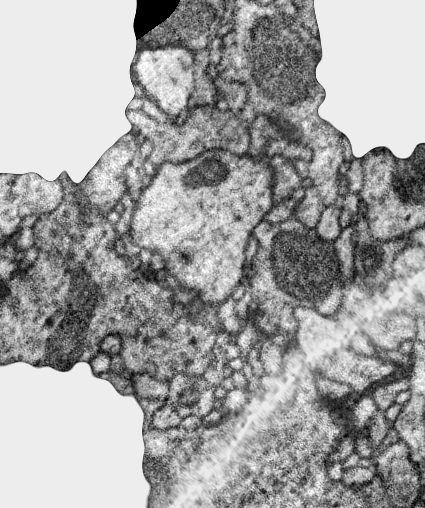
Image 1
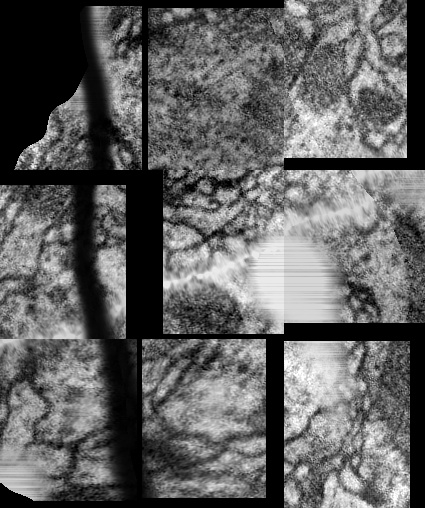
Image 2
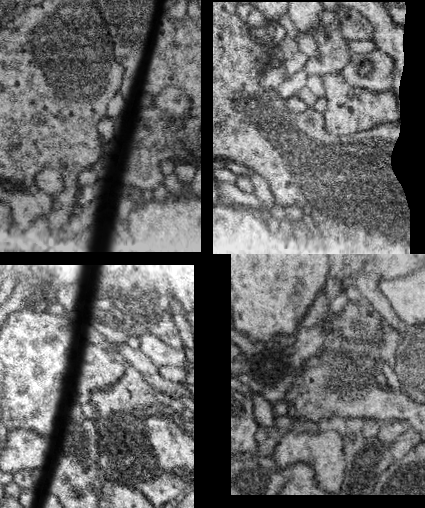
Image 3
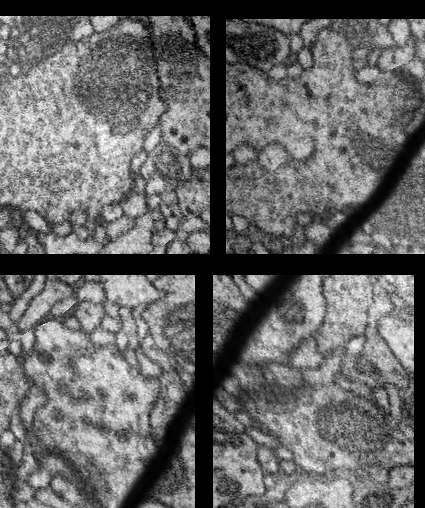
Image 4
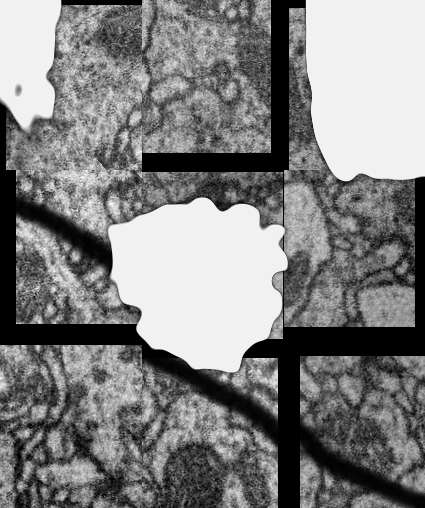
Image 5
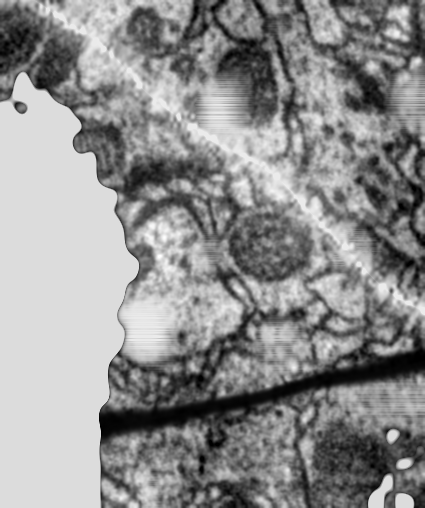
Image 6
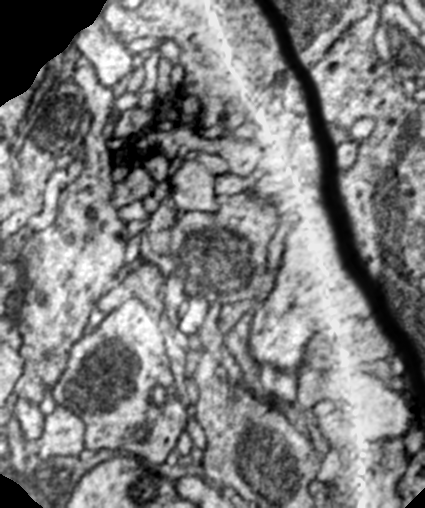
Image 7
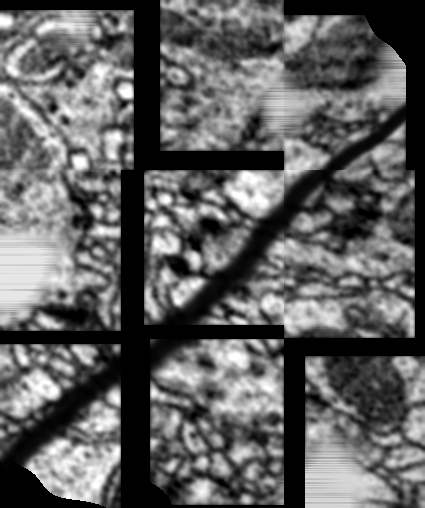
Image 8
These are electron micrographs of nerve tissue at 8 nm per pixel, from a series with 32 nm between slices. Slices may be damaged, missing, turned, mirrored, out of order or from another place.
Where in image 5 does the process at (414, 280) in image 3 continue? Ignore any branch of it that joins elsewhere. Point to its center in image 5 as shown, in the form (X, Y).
(396, 314)

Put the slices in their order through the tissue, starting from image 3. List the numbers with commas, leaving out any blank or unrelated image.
3, 2, 4, 6, 7, 8, 1, 5

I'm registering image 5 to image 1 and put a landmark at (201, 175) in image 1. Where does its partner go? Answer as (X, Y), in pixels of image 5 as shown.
(294, 281)

